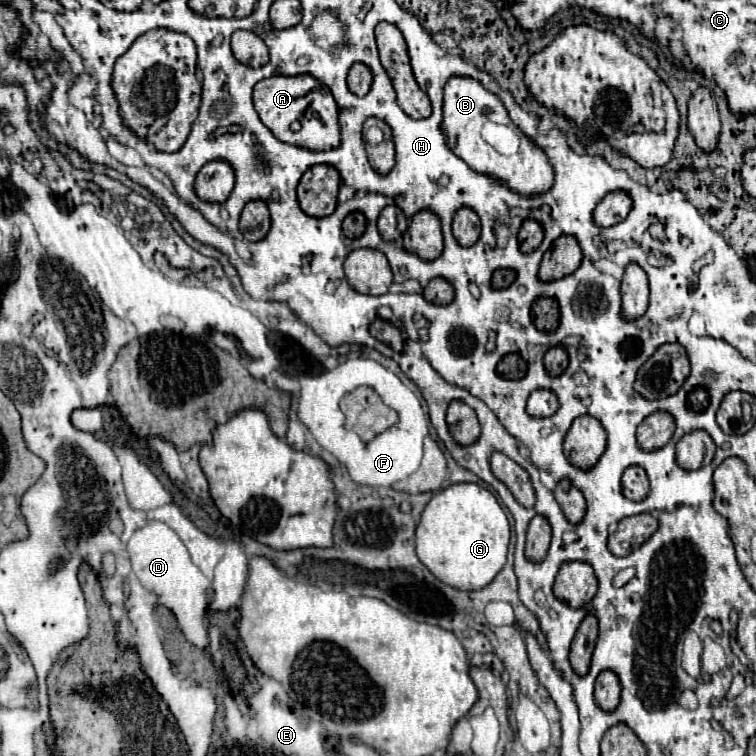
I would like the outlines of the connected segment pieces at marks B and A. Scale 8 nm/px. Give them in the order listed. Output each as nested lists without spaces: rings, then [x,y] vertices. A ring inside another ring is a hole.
[[[451,78],[443,92],[443,122],[441,128],[447,138],[447,146],[453,150],[455,156],[459,156],[471,170],[485,174],[489,178],[495,178],[503,182],[511,192],[517,192],[521,196],[537,196],[547,192],[553,186],[553,170],[547,162],[547,156],[541,148],[537,148],[531,140],[525,138],[525,156],[503,156],[493,146],[489,146],[481,138],[481,128],[487,120],[511,126],[511,120],[507,116],[505,106],[499,102],[499,98],[491,92],[487,92],[479,82],[471,78]]]
[[[309,74],[299,76],[271,76],[255,84],[253,90],[255,110],[261,122],[273,132],[281,142],[307,148],[307,150],[331,150],[339,146],[339,110],[333,100],[331,90],[317,82]],[[293,120],[301,122],[301,130],[293,132],[289,126]]]

